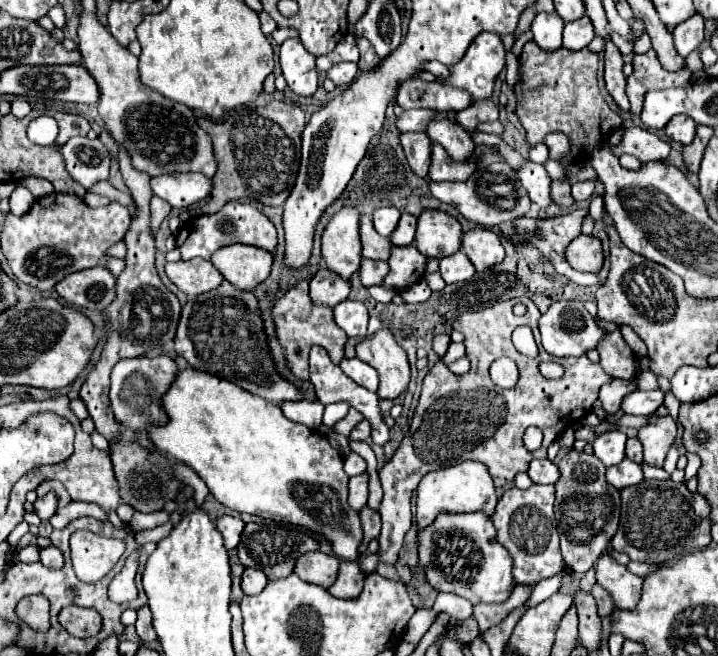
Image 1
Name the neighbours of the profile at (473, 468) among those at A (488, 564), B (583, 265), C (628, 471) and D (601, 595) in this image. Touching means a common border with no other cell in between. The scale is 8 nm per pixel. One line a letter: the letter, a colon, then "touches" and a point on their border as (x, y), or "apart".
A: touches (455, 514)
B: apart
C: apart
D: apart

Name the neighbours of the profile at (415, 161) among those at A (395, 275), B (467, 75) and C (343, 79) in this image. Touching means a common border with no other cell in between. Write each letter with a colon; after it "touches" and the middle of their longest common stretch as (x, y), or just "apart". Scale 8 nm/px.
A: apart
B: apart
C: apart

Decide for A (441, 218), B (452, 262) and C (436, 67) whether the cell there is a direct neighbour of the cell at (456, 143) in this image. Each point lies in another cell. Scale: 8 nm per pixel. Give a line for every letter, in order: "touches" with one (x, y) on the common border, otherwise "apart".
A: apart
B: apart
C: apart

